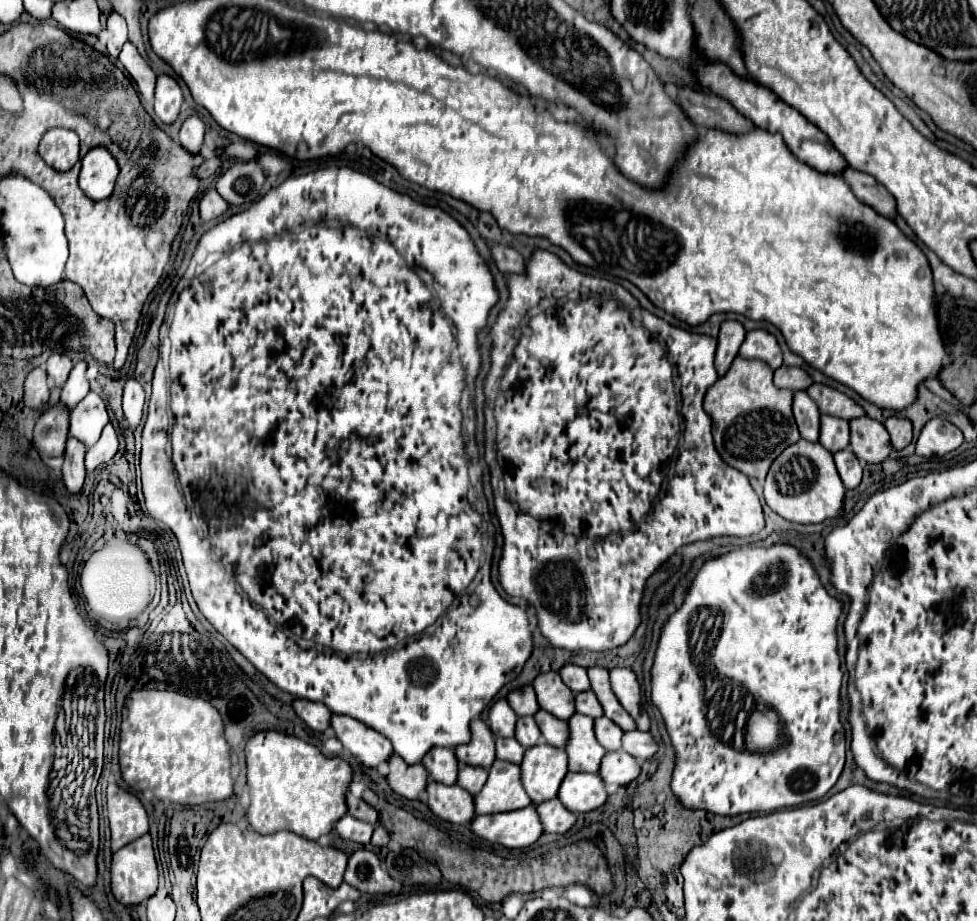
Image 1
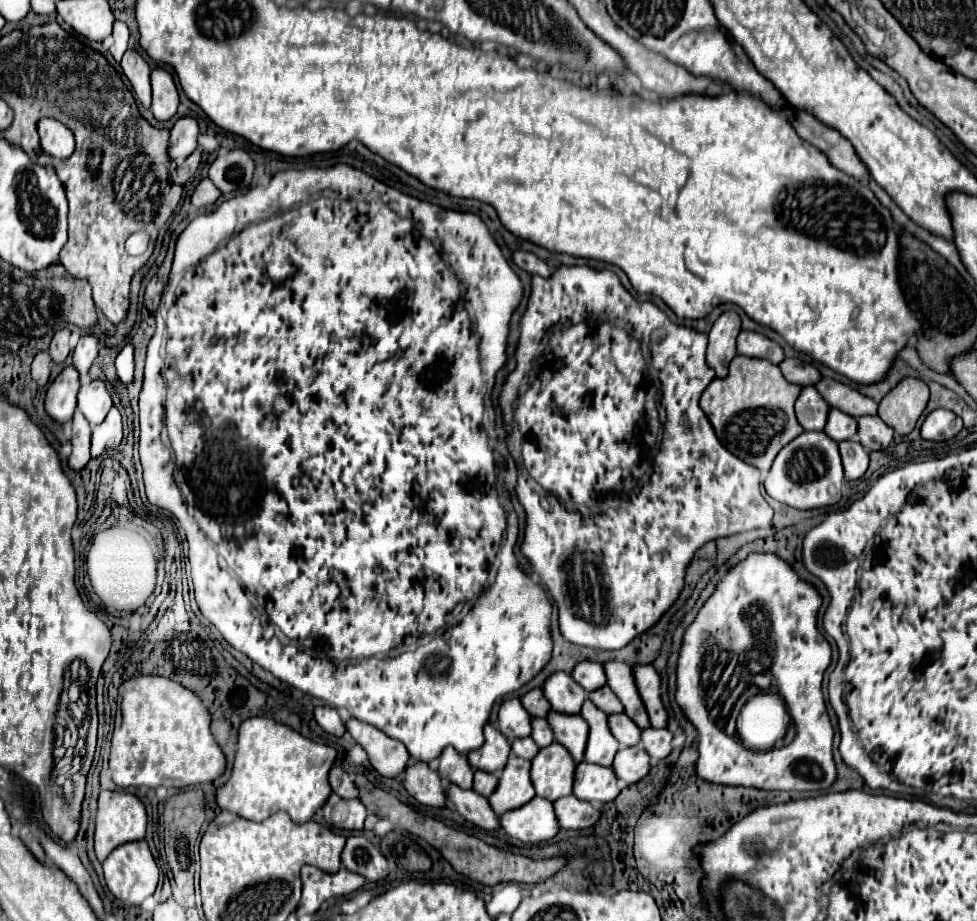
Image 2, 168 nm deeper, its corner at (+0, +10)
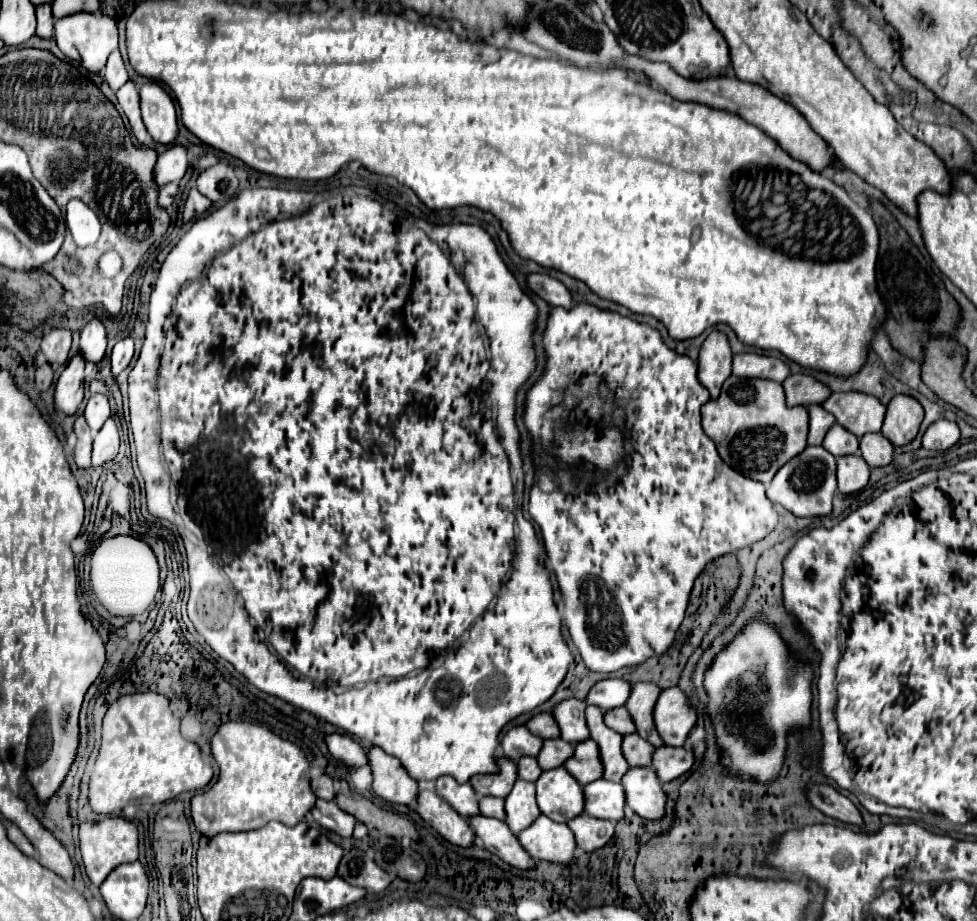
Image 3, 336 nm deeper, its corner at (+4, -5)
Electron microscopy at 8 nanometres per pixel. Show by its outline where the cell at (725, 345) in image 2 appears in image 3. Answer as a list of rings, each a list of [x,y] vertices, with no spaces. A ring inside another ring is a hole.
[[[712,330],[702,344],[698,358],[698,380],[710,390],[712,398],[720,396],[724,380],[732,374],[732,350],[724,332]]]

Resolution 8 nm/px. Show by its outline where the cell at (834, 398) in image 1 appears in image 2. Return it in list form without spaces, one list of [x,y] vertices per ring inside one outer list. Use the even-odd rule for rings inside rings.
[[[822,379],[816,383],[818,393],[826,399],[830,407],[842,409],[844,413],[852,417],[862,417],[862,415],[876,415],[878,413],[878,403],[872,401],[870,397],[862,395],[860,391],[852,389],[850,385],[844,385],[834,379]]]

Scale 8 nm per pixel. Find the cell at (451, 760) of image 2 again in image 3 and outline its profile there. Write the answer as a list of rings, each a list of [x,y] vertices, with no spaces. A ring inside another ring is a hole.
[[[440,776],[436,780],[436,794],[442,796],[460,816],[478,814],[478,796],[470,784],[458,784],[452,776]]]

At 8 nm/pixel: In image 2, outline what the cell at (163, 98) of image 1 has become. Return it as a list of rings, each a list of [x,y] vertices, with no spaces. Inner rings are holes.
[[[156,67],[150,75],[150,83],[152,83],[152,113],[156,121],[172,119],[178,109],[178,89],[174,85],[172,75],[166,69]]]

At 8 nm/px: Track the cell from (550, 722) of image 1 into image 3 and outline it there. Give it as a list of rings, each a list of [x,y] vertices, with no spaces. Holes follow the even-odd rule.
[[[582,740],[574,746],[574,754],[564,762],[564,768],[572,772],[580,786],[590,784],[592,780],[600,778],[600,754],[594,740]]]

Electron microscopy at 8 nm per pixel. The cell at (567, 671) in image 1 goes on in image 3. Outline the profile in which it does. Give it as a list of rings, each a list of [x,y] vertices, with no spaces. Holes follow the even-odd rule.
[[[612,678],[600,680],[590,688],[586,704],[598,706],[602,710],[612,710],[616,706],[622,706],[624,700],[628,698],[628,686],[630,684],[624,680],[612,680]]]

